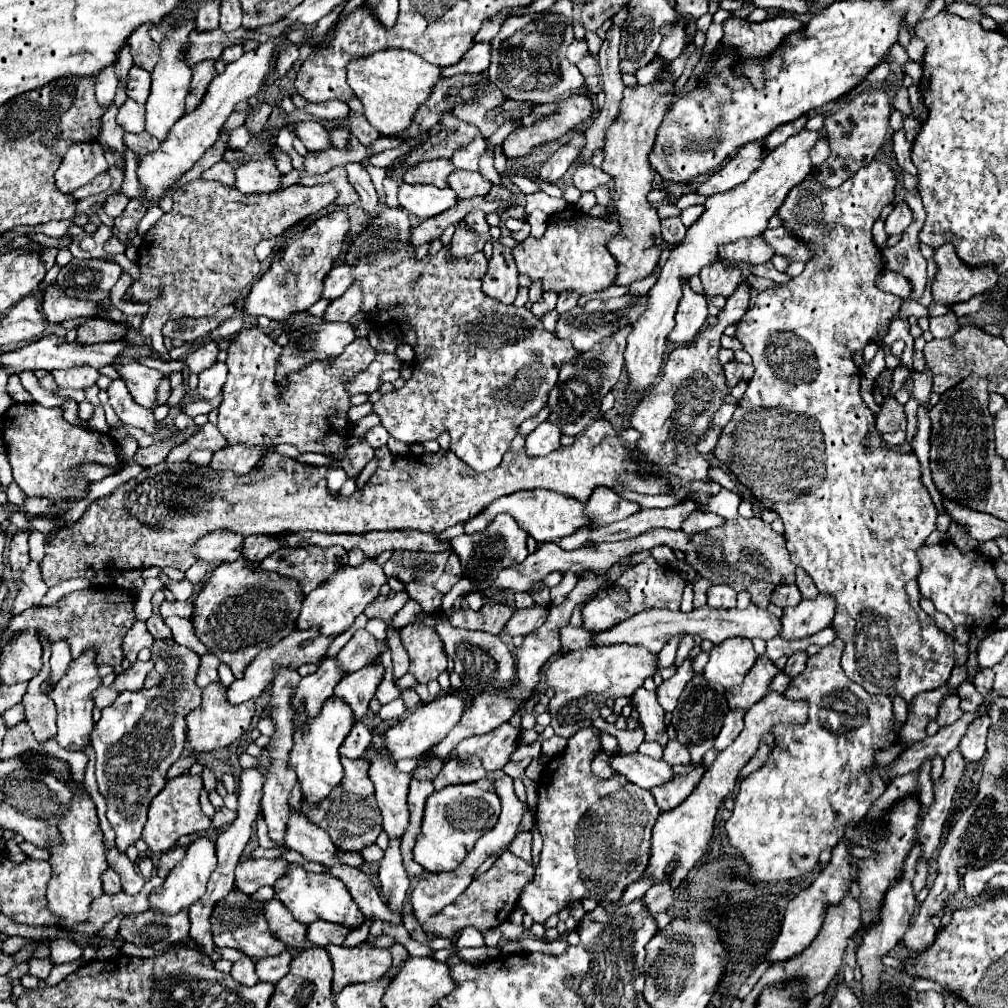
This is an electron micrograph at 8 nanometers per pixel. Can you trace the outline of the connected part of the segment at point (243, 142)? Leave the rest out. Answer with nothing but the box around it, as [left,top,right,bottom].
[227,126,249,150]

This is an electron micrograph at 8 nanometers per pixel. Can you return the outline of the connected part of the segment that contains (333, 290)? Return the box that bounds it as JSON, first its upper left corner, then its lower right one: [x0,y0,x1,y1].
[323,262,353,300]

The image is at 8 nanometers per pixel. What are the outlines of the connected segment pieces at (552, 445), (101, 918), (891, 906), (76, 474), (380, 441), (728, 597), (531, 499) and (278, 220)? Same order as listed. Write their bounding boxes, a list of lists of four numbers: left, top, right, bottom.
[[525,422,561,456],[79,876,161,936],[857,842,921,1000],[3,402,121,506],[365,424,389,448],[707,584,737,608],[463,490,585,544],[123,178,337,361]]

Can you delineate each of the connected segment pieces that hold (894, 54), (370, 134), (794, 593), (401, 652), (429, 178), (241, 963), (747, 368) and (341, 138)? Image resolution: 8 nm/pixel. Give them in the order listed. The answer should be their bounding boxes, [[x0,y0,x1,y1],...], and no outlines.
[[889,42,911,66],[349,112,381,144],[771,584,801,608],[387,628,409,678],[403,160,453,188],[231,956,259,986],[723,360,755,388],[331,126,349,150]]

